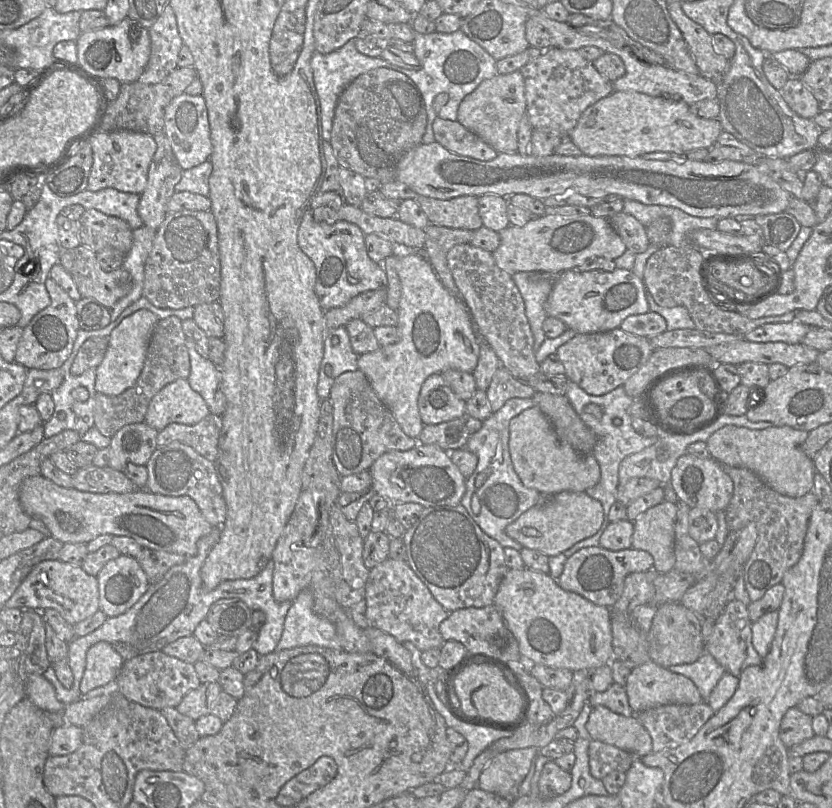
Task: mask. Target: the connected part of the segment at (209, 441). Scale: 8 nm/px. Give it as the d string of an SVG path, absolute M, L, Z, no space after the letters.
M209 414L194 425L171 423L158 432L157 446L178 441L214 463L218 458L221 428L222 417L214 414Z

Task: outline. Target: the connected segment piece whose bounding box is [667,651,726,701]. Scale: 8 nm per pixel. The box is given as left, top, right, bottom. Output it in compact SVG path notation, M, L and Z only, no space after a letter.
M706 651L693 663L673 665L667 667L667 669L691 679L704 701L708 699L712 690L726 672L715 658Z

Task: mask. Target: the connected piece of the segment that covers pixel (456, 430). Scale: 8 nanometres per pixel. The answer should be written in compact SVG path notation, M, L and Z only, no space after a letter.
M457 418L434 425L424 425L419 437L419 444L436 445L446 452L465 448L472 434L463 418Z

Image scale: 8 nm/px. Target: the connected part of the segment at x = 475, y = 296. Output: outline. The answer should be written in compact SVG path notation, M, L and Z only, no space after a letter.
M471 243L453 246L447 253L447 264L480 339L494 350L502 366L523 382L537 374L540 365L534 356L533 333L512 275L497 266L491 252Z

